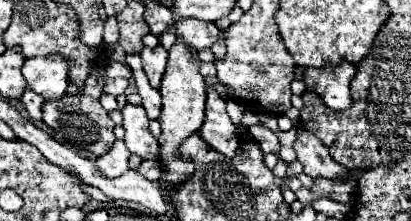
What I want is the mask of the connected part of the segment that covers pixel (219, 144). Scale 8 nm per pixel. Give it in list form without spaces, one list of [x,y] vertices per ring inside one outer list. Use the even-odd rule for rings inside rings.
[[[208,87],[208,99],[206,99],[206,119],[200,129],[200,137],[214,147],[216,151],[224,153],[226,157],[232,157],[238,147],[238,133],[234,123],[230,121],[226,113],[226,99],[216,93],[214,87]]]

